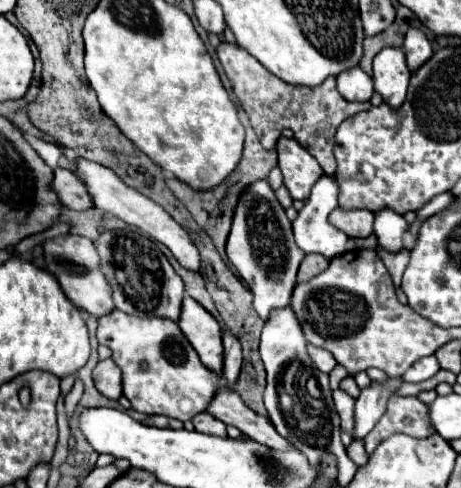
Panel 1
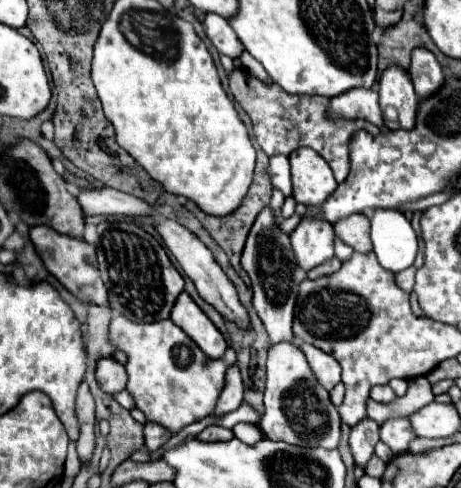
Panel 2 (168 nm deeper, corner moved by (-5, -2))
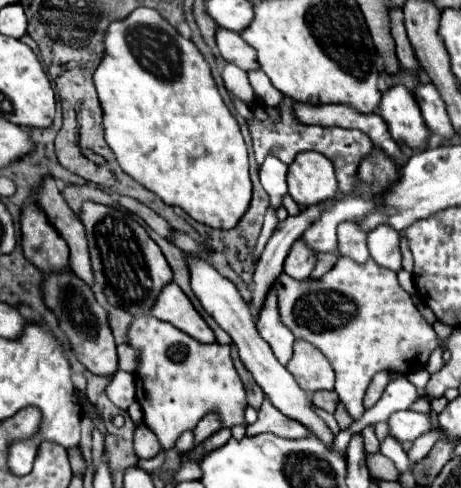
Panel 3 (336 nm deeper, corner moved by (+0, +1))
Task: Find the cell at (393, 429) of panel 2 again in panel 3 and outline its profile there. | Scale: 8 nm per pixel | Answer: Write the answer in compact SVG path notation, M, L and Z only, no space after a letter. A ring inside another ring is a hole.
M387 436L387 438L381 442L381 454L387 456L387 458L391 458L391 460L397 464L399 472L405 472L405 470L407 470L407 466L409 466L407 454L405 454L405 450L401 448L401 444L399 444L397 440L393 440L391 436Z

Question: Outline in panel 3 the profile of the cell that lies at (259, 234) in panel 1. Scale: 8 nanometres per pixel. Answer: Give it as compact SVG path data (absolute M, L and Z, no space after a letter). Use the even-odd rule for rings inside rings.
M273 288L265 300L265 306L257 318L257 332L259 336L271 346L275 358L285 366L293 354L293 334L285 328L279 320L277 312L277 290Z

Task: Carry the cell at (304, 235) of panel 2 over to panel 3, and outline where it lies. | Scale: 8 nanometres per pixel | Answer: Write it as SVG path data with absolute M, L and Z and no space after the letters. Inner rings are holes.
M297 240L293 244L293 248L289 250L285 264L283 264L283 272L289 274L295 280L307 280L311 270L315 266L315 254L311 248L305 246L303 240Z

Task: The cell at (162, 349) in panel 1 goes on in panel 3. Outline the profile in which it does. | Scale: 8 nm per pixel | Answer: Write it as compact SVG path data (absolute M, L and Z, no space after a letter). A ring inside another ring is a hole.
M139 316L133 320L129 328L129 344L141 350L141 360L139 360L139 370L137 370L137 402L143 408L143 422L153 430L153 434L159 438L161 448L169 450L175 446L177 438L185 430L195 430L197 422L207 416L207 414L217 414L221 420L223 428L233 428L233 426L247 426L245 420L245 388L235 372L233 360L229 356L229 346L223 344L203 344L189 334L173 328L167 322L161 322L153 316Z

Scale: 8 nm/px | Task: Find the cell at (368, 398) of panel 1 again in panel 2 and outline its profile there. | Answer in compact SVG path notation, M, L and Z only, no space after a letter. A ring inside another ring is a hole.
M370 417L362 419L362 423L356 423L352 427L352 433L350 433L350 449L352 449L354 461L360 467L366 467L368 459L374 453L374 445L380 439L378 437L378 429L380 429L380 425L376 421L372 421Z

